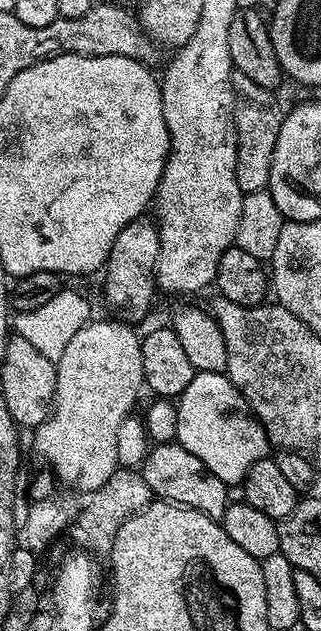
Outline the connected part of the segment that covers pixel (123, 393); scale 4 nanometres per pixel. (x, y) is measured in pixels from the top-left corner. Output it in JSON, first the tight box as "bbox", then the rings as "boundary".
{"bbox":[32,319,145,495],"boundary":[[[120,319],[113,321],[90,320],[63,350],[63,355],[55,362],[57,366],[57,386],[53,396],[49,418],[34,428],[32,448],[57,472],[57,477],[65,485],[78,489],[81,495],[88,495],[96,488],[102,487],[111,478],[119,466],[115,443],[119,439],[119,423],[126,415],[134,412],[133,404],[137,401],[145,385],[143,375],[143,351],[141,337],[132,324]]]}

